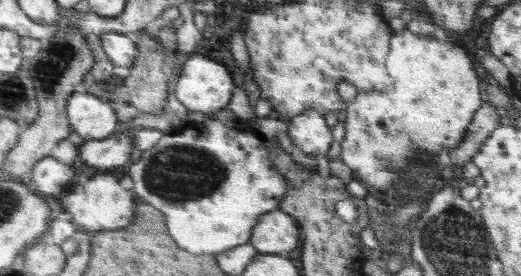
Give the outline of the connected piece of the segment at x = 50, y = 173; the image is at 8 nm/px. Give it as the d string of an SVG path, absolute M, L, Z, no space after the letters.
M51 155L38 161L31 169L31 174L32 184L36 185L42 194L58 194L76 177L72 165L63 164Z

